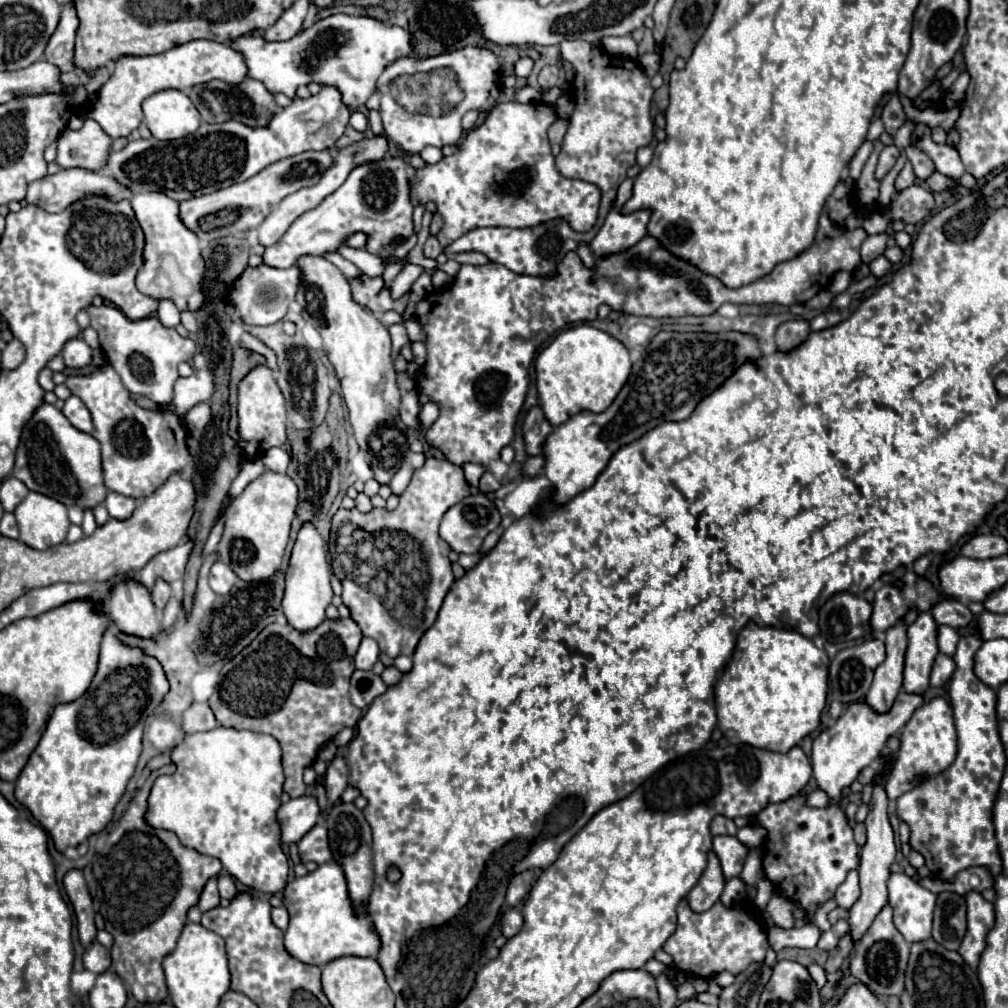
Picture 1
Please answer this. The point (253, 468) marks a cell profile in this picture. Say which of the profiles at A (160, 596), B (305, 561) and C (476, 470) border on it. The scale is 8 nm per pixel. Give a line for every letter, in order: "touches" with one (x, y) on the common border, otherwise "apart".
A: apart
B: apart
C: apart

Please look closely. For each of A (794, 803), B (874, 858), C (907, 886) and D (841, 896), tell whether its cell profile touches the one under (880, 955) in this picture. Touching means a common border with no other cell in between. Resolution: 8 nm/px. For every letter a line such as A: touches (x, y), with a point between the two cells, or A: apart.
A: apart
B: touches (871, 922)
C: touches (896, 927)
D: apart

